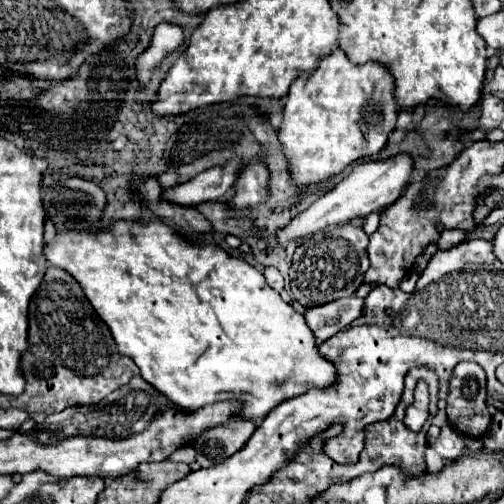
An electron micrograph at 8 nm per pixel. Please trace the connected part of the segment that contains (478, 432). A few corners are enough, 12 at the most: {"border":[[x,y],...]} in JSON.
{"border":[[460,362],[450,378],[452,428],[480,438],[490,426],[486,376]]}

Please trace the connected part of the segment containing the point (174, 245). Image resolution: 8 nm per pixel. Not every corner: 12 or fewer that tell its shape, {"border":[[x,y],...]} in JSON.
{"border":[[162,222],[58,234],[118,350],[184,412],[336,382],[248,262]]}

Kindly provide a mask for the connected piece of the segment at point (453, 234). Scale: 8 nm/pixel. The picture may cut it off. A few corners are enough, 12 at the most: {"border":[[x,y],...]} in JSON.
{"border":[[444,230],[440,234],[440,250],[448,250],[464,240],[464,232]]}

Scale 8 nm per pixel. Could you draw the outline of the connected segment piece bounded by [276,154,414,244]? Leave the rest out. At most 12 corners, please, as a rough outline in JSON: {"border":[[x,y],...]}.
{"border":[[404,154],[358,164],[276,232],[278,244],[366,218],[400,198]]}

